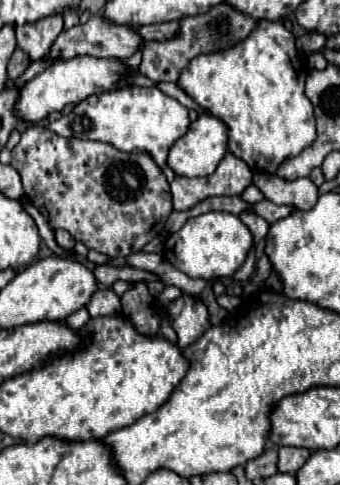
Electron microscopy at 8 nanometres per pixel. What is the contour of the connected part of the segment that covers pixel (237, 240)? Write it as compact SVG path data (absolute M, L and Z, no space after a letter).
M209 211L199 217L191 217L179 229L177 241L173 245L171 263L189 277L211 281L219 277L231 277L243 265L251 247L253 247L253 235L237 215L225 211Z

